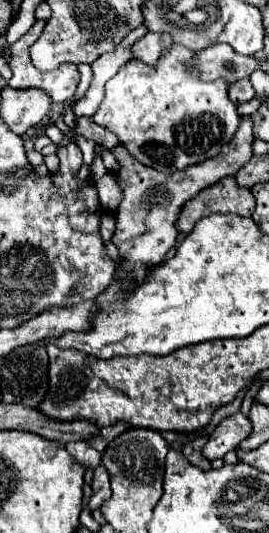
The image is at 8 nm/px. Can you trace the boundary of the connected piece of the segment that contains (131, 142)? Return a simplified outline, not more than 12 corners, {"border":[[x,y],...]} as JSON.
{"border":[[174,44],[128,60],[92,116],[164,174],[218,156],[240,116]]}

